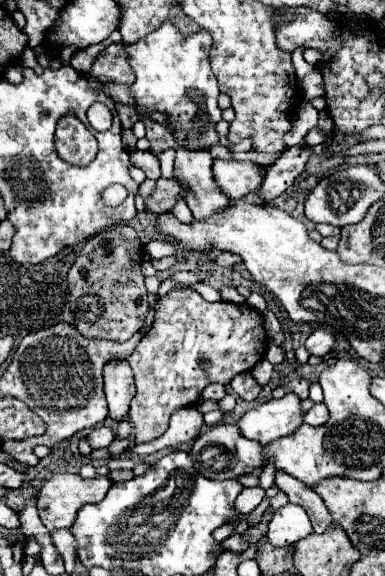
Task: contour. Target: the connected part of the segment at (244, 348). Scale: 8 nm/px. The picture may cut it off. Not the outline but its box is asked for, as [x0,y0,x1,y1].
[126,289,268,443]

